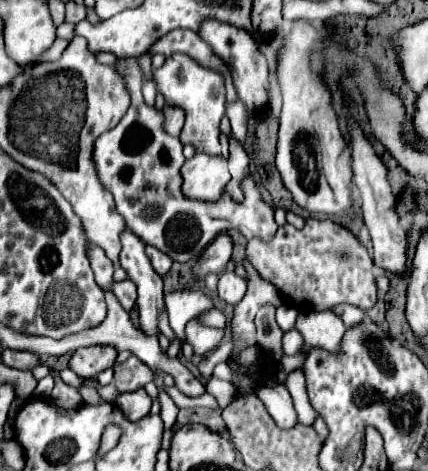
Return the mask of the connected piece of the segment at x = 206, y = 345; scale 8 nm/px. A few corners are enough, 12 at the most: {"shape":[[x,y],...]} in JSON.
{"shape":[[198,317],[186,325],[186,339],[198,357],[220,345],[224,329]]}

